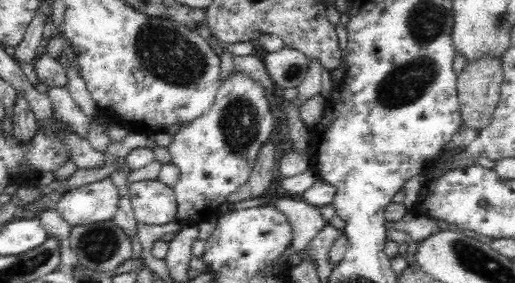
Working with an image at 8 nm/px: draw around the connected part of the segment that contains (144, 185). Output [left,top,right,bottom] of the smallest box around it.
[128,179,177,225]

